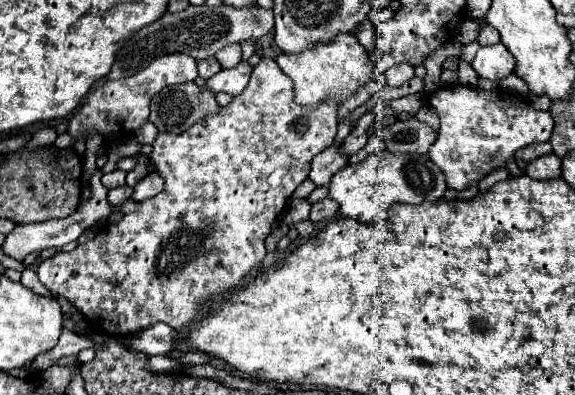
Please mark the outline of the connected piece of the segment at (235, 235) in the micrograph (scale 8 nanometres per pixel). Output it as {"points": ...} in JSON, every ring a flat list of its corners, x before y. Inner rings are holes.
{"points":[[264,59,256,65,256,69,252,69,250,81,246,85,246,89,236,95,232,99,230,105,222,107,218,115,212,117,204,117,200,123,192,125,188,131,180,133,180,135,172,135,172,133,160,133,158,139,154,141,154,149,150,159,156,165,156,171,160,167,160,175,164,177,164,193,146,199,146,201,128,201,118,207,114,207,113,211,120,211,124,214,124,219,118,221,116,225,108,225,104,231,100,231,92,241,74,247,72,251,62,251,56,253,54,257,46,259,44,263,38,265,38,277,40,281,54,293,66,297,70,303,76,305,76,309,90,321,100,325,104,331,108,331,110,335,128,335,128,333,136,333,142,329,152,327,154,323,162,321,174,329,180,329,188,323,192,323,198,315,204,303,208,303,212,297,216,295,224,295,226,291,238,287,246,275,250,275,250,271,254,267,258,267,262,263,262,259,266,257,266,249,264,249,264,241,272,231,272,225,278,221,278,215,284,211,290,195,294,193,294,189,308,177,308,167,314,155,318,155,320,151,324,151,326,147,332,145,334,135,336,135,336,103,320,103,320,107,300,107,294,103,294,95,292,94,291,79,282,73,282,69,276,65,274,59]]}

